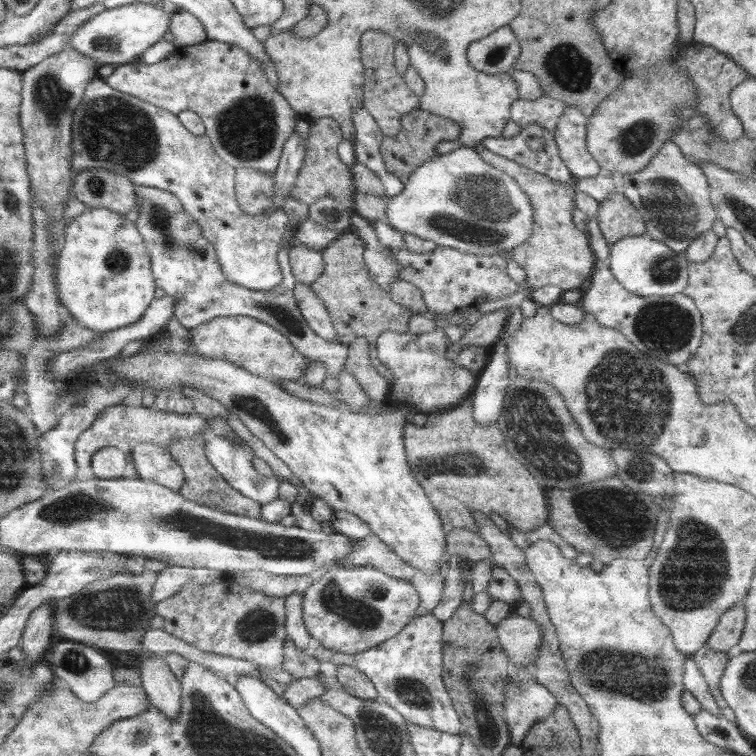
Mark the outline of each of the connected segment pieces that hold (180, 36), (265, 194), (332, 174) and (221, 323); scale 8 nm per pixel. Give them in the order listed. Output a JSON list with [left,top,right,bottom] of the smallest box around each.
[[170,8,208,47],[236,167,274,217],[288,117,357,210],[190,316,309,381]]

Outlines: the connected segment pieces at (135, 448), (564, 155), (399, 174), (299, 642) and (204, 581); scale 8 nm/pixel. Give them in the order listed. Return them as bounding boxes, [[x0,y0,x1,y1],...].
[[128,443,182,490],[553,105,604,179],[380,108,460,184],[285,592,315,650],[151,565,226,603]]

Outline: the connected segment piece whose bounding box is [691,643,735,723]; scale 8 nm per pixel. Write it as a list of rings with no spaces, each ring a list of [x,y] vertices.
[[[707,643],[701,646],[699,651],[691,654],[691,658],[704,675],[709,686],[710,694],[715,698],[722,716],[726,717],[730,722],[735,722],[734,711],[728,706],[724,700],[720,690],[720,679],[722,678],[725,666],[728,662],[728,655],[725,652],[714,650]]]

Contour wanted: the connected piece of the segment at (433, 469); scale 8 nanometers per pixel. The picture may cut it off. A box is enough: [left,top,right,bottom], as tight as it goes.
[403,396,550,535]

